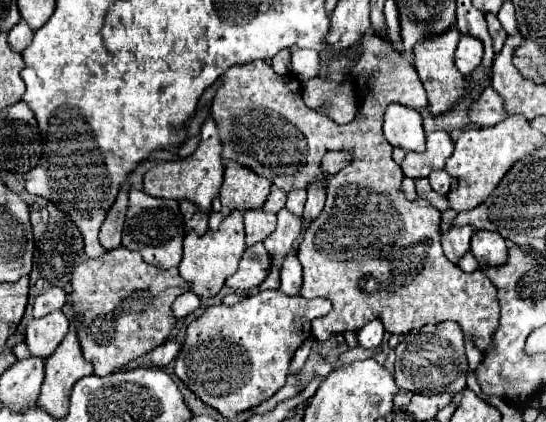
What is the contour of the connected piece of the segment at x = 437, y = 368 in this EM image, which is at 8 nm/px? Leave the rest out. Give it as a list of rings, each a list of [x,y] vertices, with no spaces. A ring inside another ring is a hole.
[[[367,30],[361,42],[349,52],[357,54],[349,76],[363,92],[363,100],[355,120],[345,126],[307,110],[301,100],[301,84],[293,74],[281,76],[263,60],[229,68],[221,78],[223,82],[211,106],[211,116],[219,126],[223,142],[223,158],[253,168],[253,172],[269,178],[284,192],[287,188],[307,188],[311,182],[323,182],[327,190],[325,208],[321,216],[309,224],[297,250],[303,266],[301,296],[329,298],[333,304],[333,310],[325,318],[311,322],[313,336],[323,342],[331,332],[359,330],[375,318],[379,318],[391,334],[413,330],[405,334],[395,348],[397,386],[419,394],[457,394],[465,388],[467,374],[463,334],[473,338],[481,352],[487,350],[500,314],[497,290],[481,270],[465,274],[445,258],[439,242],[441,214],[429,200],[409,202],[399,190],[399,166],[391,158],[393,146],[385,142],[381,124],[385,106],[391,102],[417,110],[427,106],[425,88],[417,70],[399,50],[389,46],[387,40],[375,36],[373,30]],[[361,70],[373,72],[363,74]],[[339,150],[351,154],[351,162],[337,174],[325,174],[321,166],[325,152]],[[349,184],[367,192],[363,210],[353,198],[345,196]],[[349,236],[355,236],[353,240],[357,242],[369,240],[369,246],[359,244],[359,248],[349,248],[345,246]]]

